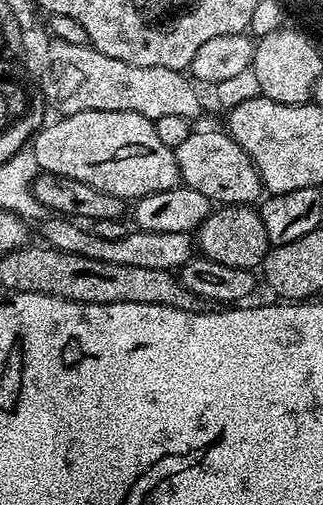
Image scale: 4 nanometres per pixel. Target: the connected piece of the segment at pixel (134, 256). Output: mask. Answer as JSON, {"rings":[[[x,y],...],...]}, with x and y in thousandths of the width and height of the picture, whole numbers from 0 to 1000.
{"rings":[[[152,428],[127,448],[136,481],[201,501],[245,503],[251,509],[288,511],[294,517],[347,519],[356,525],[452,529],[461,535],[551,537],[598,509],[598,471],[582,459],[502,461],[443,457],[418,451],[381,471],[316,471],[285,459],[241,451],[235,438],[198,428]]]}

